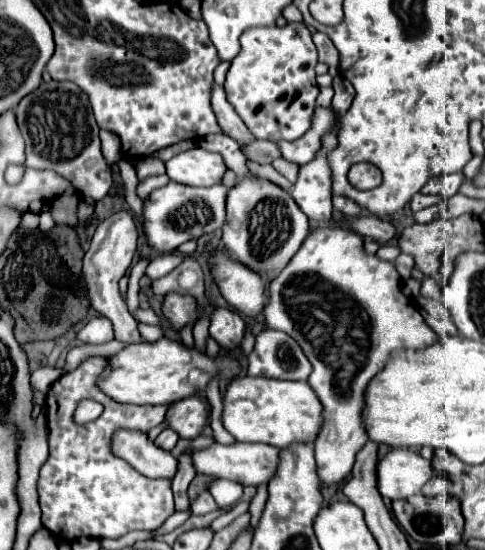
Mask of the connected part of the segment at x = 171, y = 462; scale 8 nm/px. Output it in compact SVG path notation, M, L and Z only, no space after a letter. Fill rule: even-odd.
M117 431L113 437L113 453L123 457L141 475L149 479L173 479L177 471L177 459L171 451L149 443L147 435L137 431Z

